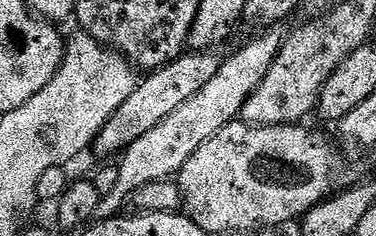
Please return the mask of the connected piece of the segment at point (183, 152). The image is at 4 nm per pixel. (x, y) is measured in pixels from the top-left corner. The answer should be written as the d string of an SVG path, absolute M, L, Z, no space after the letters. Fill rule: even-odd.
M271 28L260 34L263 35L253 39L248 46L241 47L236 54L224 57L220 61L217 76L213 76L213 80L209 80L209 84L205 84L205 88L201 88L197 96L185 100L185 104L181 104L177 112L169 112L169 116L165 116L165 120L161 120L157 128L145 132L141 140L133 140L130 148L123 151L119 179L112 184L111 191L108 194L106 191L99 199L100 219L116 217L122 211L119 209L123 205L126 207L131 197L141 188L145 188L145 184L153 184L166 178L174 179L189 160L189 156L193 156L193 152L197 152L197 148L201 148L205 140L221 132L221 128L225 128L242 115L243 106L249 96L253 96L261 80L265 80L273 60L283 47L285 34L284 31L279 31L279 28Z

